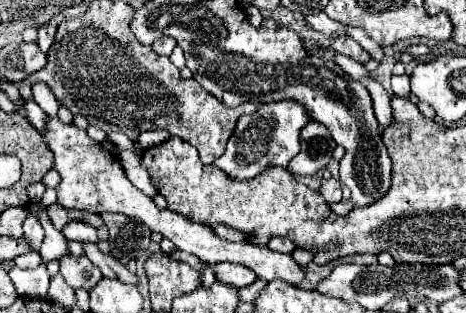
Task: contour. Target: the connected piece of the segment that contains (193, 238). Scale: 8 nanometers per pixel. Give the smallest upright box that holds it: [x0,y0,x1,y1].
[44,117,304,285]

